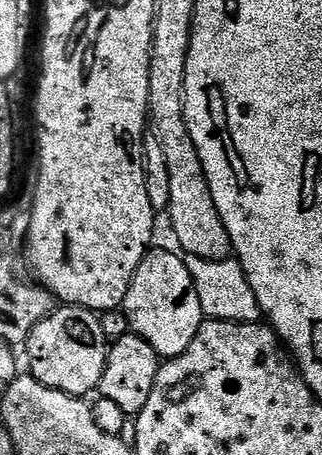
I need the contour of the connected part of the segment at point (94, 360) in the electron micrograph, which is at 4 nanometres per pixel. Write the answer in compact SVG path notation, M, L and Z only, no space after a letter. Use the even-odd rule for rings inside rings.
M73 305L59 306L36 329L24 344L30 358L29 374L46 387L79 397L98 391L100 377L104 373L108 340L102 328L101 318L95 312Z

